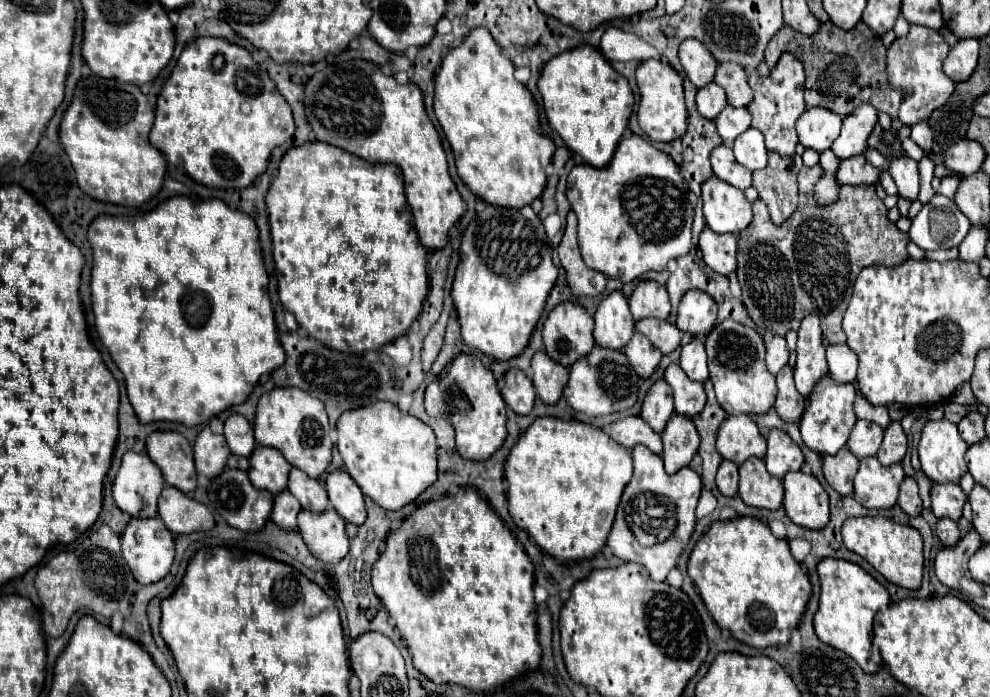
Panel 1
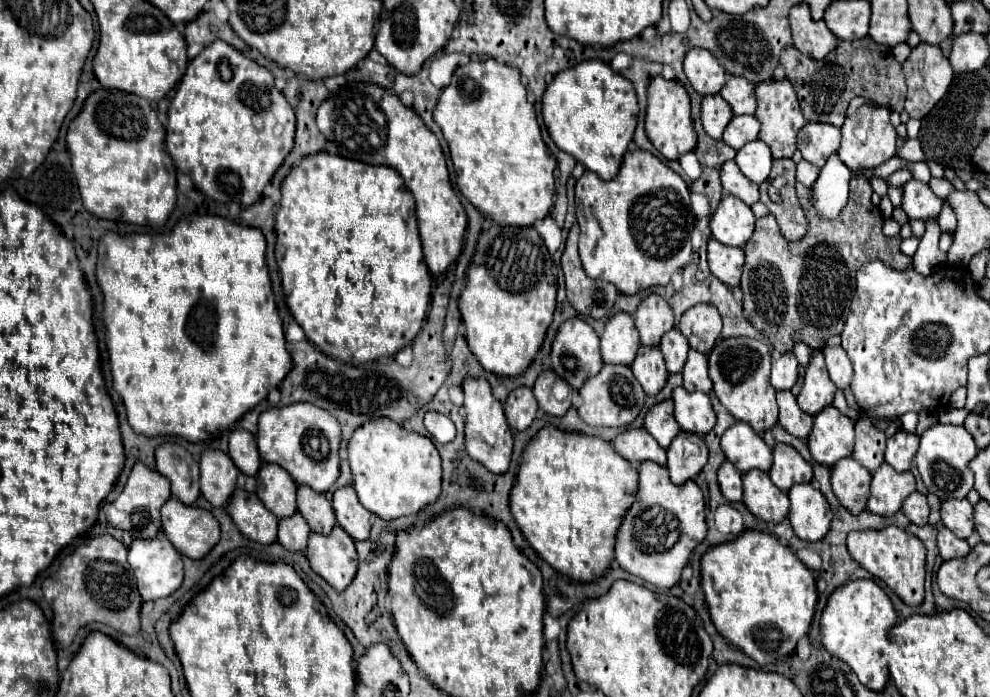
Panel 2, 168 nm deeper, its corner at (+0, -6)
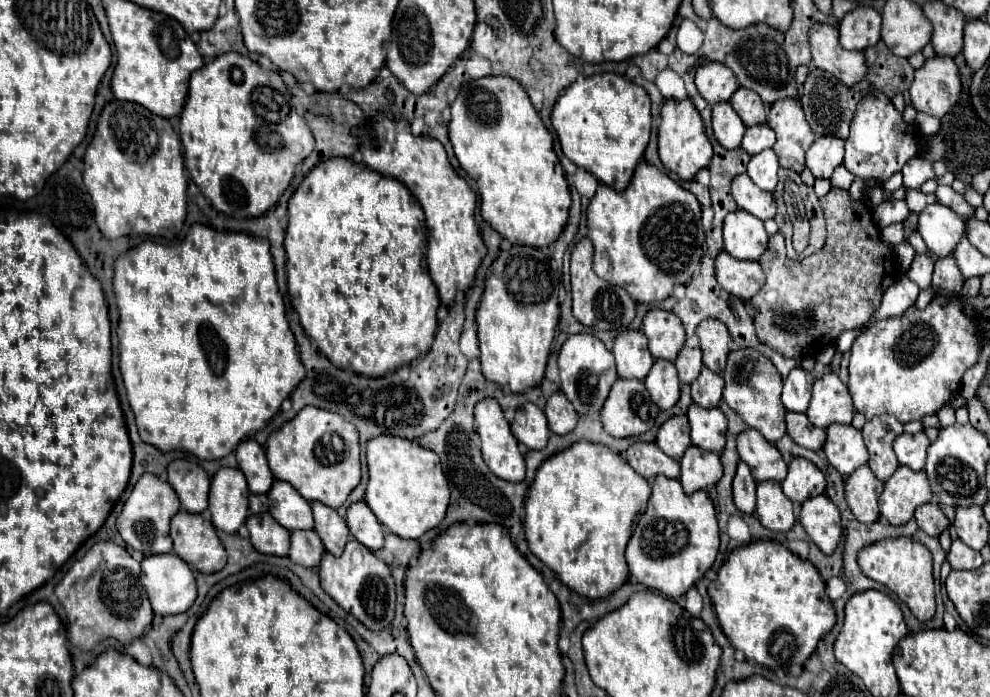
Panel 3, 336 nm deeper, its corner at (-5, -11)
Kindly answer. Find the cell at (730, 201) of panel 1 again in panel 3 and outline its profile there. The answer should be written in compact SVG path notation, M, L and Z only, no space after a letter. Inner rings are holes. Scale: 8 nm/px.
M734 210L724 220L724 250L740 260L758 260L766 250L768 234L762 220L746 210Z

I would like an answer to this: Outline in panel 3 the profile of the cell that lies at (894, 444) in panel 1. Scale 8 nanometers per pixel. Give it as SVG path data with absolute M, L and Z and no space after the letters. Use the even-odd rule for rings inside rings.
M924 432L918 434L900 434L894 440L894 452L900 464L910 466L912 470L922 470L926 462L926 450L930 446L930 440Z

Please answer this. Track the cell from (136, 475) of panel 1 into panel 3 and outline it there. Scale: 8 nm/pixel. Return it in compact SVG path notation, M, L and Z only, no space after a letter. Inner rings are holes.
M142 474L140 480L136 482L130 498L126 500L122 512L116 518L116 528L124 542L142 552L144 556L148 554L164 554L172 550L172 540L170 540L170 518L180 510L180 500L174 492L174 488L160 480L154 474Z

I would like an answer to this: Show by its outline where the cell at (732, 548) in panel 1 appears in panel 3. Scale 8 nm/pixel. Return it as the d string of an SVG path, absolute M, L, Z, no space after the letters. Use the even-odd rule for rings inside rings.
M754 540L744 548L730 552L728 560L718 570L718 578L708 586L718 622L726 638L750 662L766 666L776 672L786 672L790 666L802 666L816 650L818 640L830 632L836 622L832 602L826 596L826 584L810 560L802 560L786 546L774 540Z

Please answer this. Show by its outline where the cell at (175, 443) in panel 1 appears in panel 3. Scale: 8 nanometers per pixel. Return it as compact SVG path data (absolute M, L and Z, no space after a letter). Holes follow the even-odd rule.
M174 460L168 464L168 482L176 490L180 504L188 512L202 512L208 506L208 474L194 462Z

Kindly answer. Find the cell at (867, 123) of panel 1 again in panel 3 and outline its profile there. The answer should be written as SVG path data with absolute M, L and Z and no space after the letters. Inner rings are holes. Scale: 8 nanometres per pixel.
M872 92L868 98L864 98L850 124L850 136L846 138L846 156L844 166L858 178L870 180L880 178L888 180L892 174L900 172L902 166L916 156L918 142L916 142L916 128L908 126L902 116L896 112L894 104L888 96L882 96L882 92Z

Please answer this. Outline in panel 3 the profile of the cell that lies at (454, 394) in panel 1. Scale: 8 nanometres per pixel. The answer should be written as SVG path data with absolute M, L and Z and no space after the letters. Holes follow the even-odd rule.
M482 398L476 408L474 408L474 420L476 420L476 432L482 442L482 458L488 464L488 468L502 480L506 482L518 482L524 478L526 466L524 466L524 456L518 450L518 442L514 440L510 432L510 424L502 414L502 408L496 398Z

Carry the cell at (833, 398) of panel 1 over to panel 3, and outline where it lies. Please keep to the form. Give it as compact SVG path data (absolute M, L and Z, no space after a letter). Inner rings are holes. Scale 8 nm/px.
M832 424L826 428L826 442L822 446L826 460L844 476L868 462L862 432L850 424Z

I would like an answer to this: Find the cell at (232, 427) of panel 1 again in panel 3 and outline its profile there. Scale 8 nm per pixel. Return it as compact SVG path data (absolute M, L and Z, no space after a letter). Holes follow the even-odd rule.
M246 438L236 448L236 460L238 460L238 468L244 472L248 480L250 492L266 494L270 490L274 476L270 474L270 468L266 464L264 448L256 440Z

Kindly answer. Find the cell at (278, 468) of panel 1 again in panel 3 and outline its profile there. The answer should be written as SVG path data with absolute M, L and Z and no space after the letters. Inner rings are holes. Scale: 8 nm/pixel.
M274 480L272 488L268 490L270 500L270 514L278 520L286 530L310 530L314 526L310 502L302 498L300 492L292 484L284 480Z

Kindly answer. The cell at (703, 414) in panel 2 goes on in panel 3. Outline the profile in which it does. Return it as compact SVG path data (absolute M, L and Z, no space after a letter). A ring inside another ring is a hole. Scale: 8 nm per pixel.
M690 404L688 412L686 412L688 420L690 420L690 436L692 436L692 444L706 448L710 452L718 452L724 448L726 442L726 416L718 410L718 408L702 408L698 404Z

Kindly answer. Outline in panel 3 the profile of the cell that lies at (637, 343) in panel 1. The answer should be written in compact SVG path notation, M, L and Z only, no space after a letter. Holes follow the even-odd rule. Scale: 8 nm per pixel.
M654 360L654 366L648 372L644 384L650 392L652 402L662 410L672 408L680 398L678 374L670 360Z

